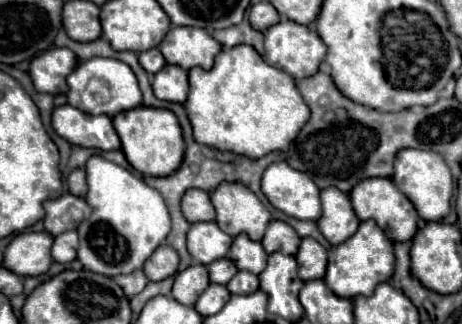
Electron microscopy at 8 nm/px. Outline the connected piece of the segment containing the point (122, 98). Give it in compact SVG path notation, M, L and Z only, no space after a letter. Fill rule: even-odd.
M95 58L95 60L85 60L85 62L79 62L79 66L75 68L75 72L71 72L71 76L67 76L67 84L69 84L69 104L75 106L75 108L81 108L83 110L83 104L81 104L81 92L83 88L87 86L87 82L91 78L99 78L99 80L105 80L111 88L111 100L97 106L93 110L93 114L107 114L107 116L117 116L119 112L125 112L125 110L131 110L131 108L137 108L141 106L141 90L139 90L139 84L137 84L137 78L135 74L131 72L131 68L127 68L127 64L123 64L121 60L107 60L107 58Z

